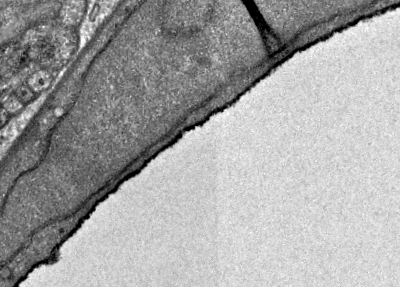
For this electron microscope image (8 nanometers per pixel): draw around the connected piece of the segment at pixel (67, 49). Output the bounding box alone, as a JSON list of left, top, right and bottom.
[18,18,77,72]

